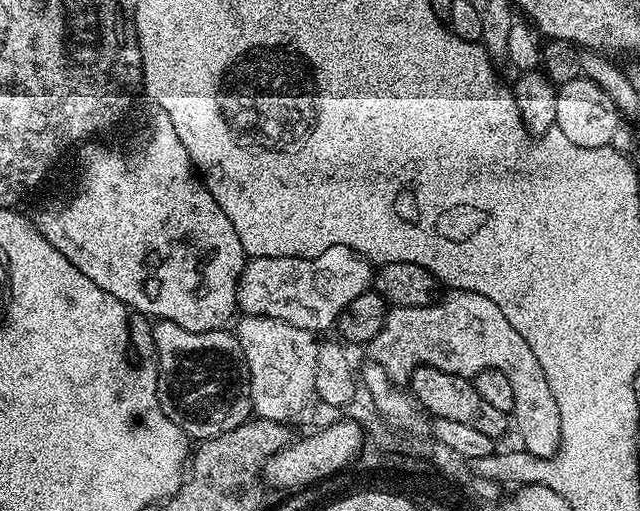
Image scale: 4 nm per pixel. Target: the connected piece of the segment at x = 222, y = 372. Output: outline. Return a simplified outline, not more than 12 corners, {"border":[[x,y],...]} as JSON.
{"border":[[155,321],[160,408],[191,440],[252,417],[237,333]]}

